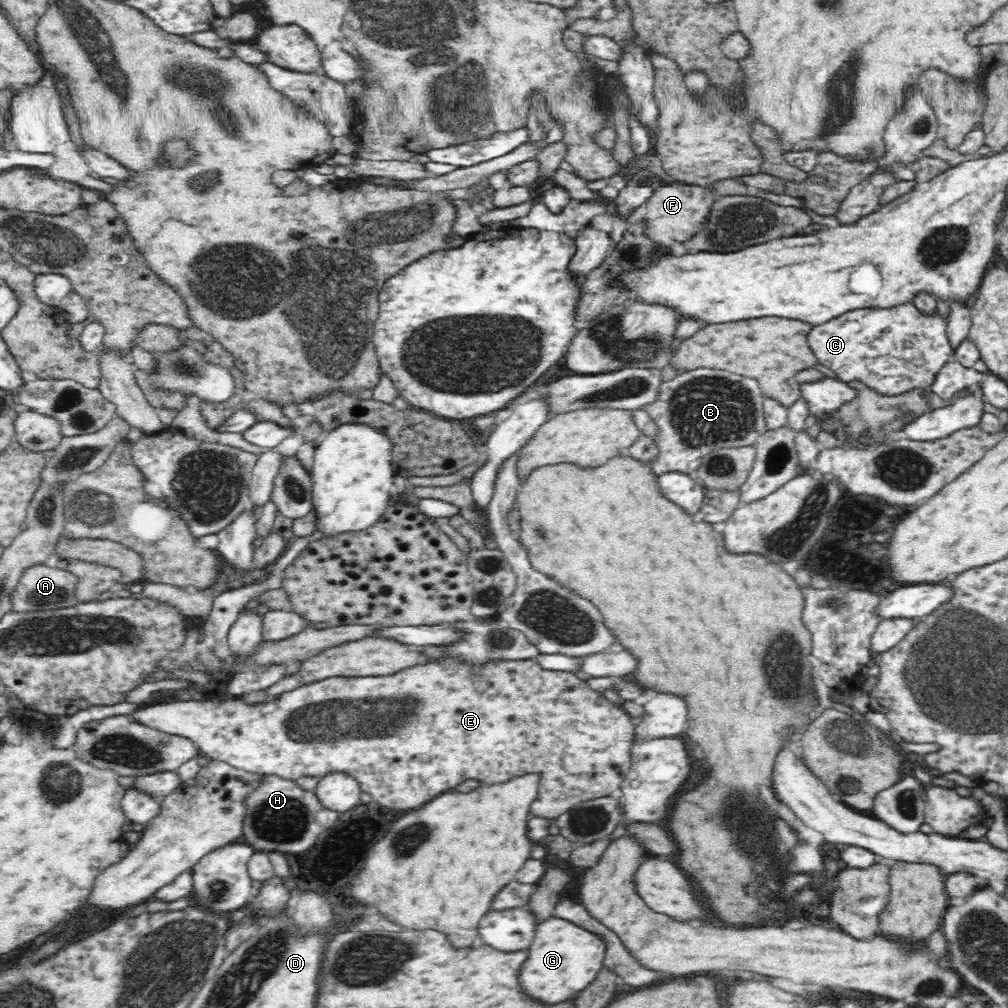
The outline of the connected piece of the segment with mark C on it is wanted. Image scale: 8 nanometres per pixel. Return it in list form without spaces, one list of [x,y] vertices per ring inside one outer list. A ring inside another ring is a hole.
[[[902,303],[887,309],[852,309],[826,324],[813,326],[807,340],[817,362],[832,370],[836,378],[848,384],[858,379],[881,396],[902,396],[902,393],[912,390],[932,392],[935,376],[948,361],[954,359],[953,348],[950,347],[947,336],[946,320],[938,314],[924,316],[912,303]]]

